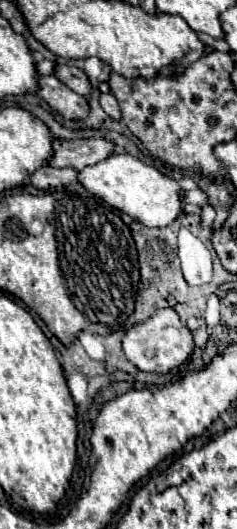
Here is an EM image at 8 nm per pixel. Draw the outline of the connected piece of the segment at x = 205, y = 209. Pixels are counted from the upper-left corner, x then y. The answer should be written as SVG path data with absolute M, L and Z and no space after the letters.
M202 201L200 207L202 207L202 213L200 213L202 227L212 227L214 225L214 219L216 219L216 211L210 205L206 205L206 201Z

